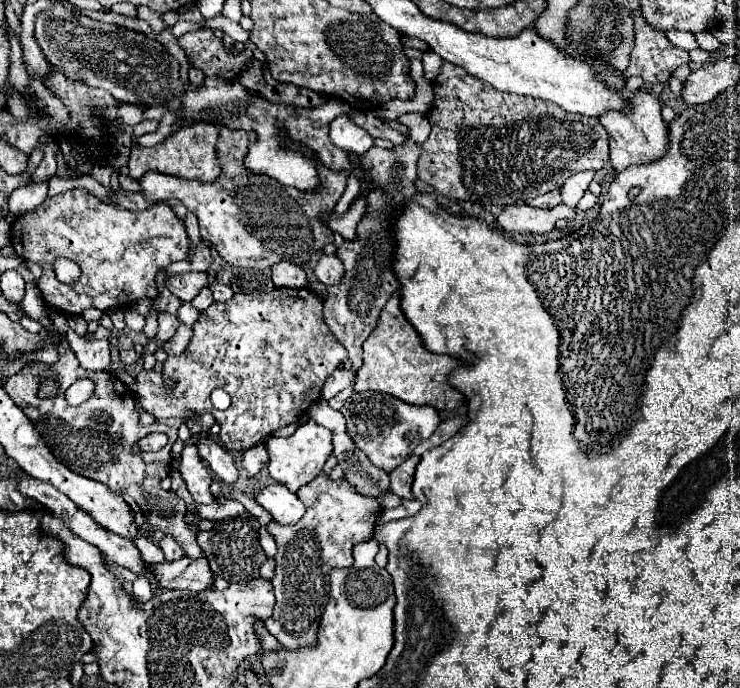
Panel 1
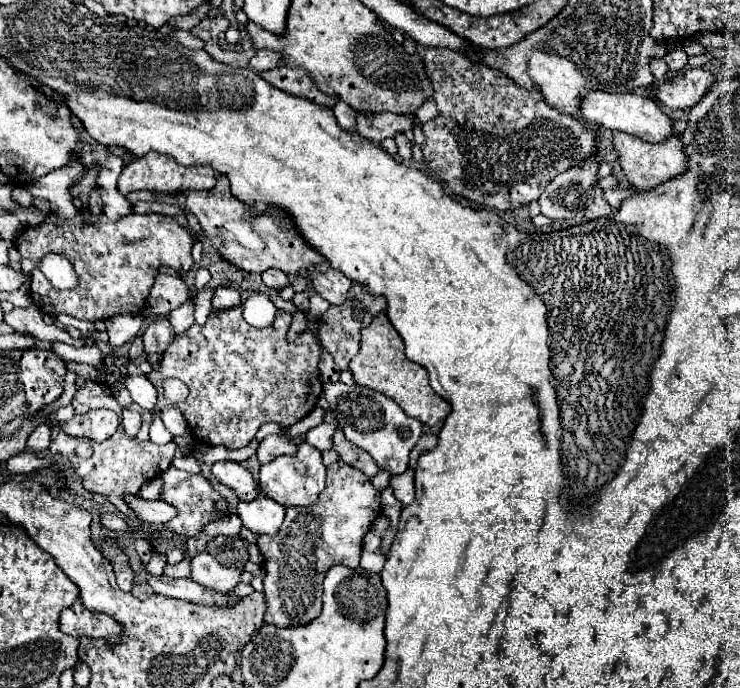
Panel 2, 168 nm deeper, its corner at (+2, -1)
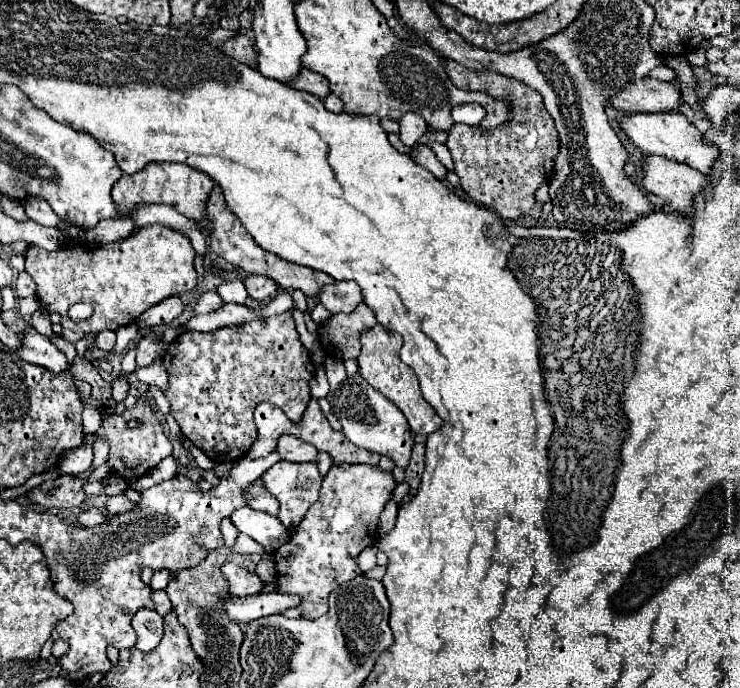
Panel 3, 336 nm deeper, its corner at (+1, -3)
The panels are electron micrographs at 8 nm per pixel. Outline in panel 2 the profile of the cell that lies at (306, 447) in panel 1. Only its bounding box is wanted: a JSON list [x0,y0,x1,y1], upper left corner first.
[260,442,326,506]

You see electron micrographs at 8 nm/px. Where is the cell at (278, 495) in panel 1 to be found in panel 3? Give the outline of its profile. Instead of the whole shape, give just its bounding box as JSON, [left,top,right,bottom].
[231,506,289,554]

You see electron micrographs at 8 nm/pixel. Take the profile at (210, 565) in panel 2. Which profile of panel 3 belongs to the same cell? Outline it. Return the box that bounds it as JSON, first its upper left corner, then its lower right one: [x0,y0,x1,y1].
[223,562,265,596]

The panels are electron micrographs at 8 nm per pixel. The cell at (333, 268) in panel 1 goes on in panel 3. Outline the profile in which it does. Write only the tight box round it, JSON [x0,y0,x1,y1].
[319,282,361,314]

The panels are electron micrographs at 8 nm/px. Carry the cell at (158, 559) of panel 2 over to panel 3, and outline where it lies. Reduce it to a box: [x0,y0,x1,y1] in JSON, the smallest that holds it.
[151,590,173,618]

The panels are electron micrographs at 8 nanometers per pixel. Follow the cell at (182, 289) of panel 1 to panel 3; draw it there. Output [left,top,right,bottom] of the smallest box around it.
[137,296,183,328]

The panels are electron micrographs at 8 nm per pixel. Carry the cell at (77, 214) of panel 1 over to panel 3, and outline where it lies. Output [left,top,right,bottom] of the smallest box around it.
[25,224,197,344]

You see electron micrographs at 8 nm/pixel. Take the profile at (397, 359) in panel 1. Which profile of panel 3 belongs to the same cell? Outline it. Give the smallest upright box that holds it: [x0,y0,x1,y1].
[357,324,441,436]

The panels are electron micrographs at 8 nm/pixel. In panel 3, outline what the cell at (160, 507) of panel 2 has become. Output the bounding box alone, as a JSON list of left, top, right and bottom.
[105,494,135,516]

